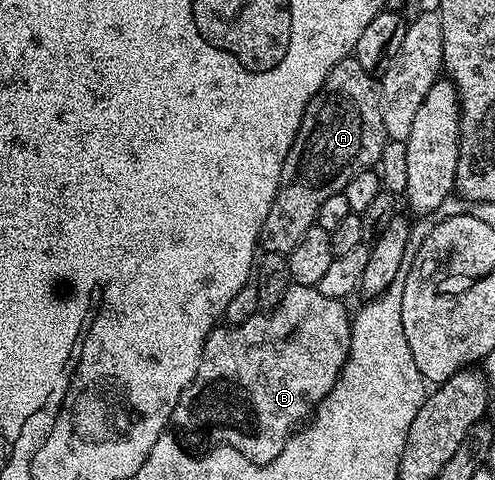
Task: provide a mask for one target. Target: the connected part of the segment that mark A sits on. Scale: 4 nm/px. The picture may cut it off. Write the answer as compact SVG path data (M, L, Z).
M355 56L339 60L339 64L331 68L327 80L323 80L323 88L319 88L319 92L315 92L315 96L307 104L305 115L299 124L299 132L287 152L285 163L281 166L279 188L275 192L271 212L267 212L267 220L263 220L260 249L264 252L279 252L286 256L290 254L295 244L303 240L307 228L315 225L323 200L327 200L327 196L342 193L345 185L357 175L359 168L376 167L380 163L386 141L378 79L369 74Z

